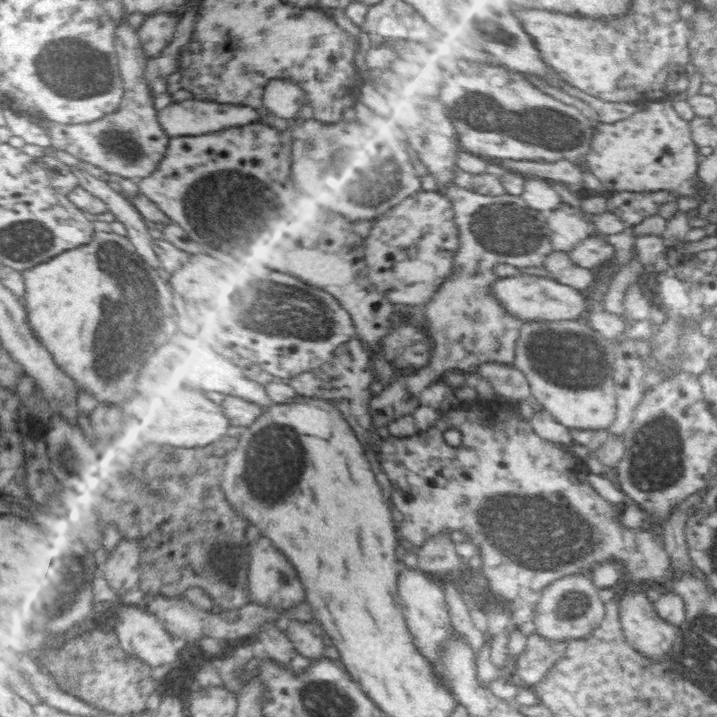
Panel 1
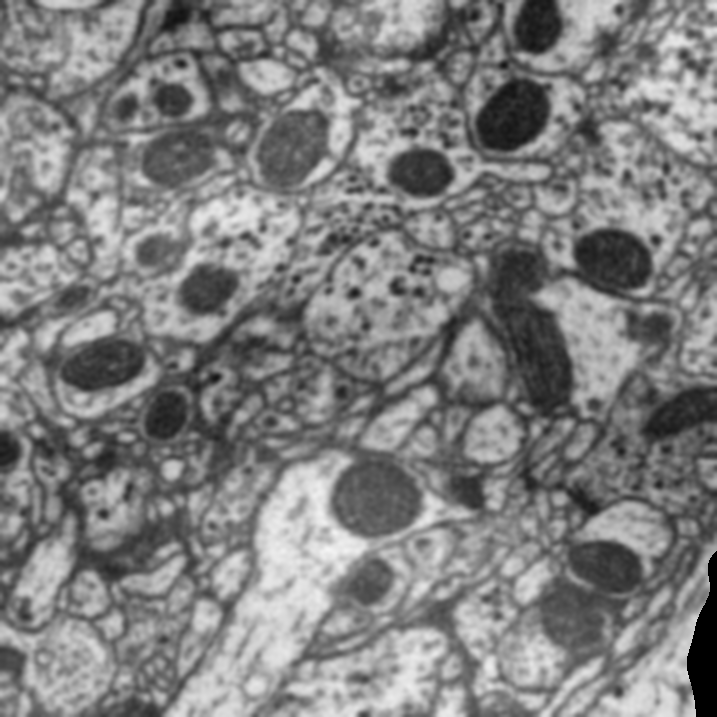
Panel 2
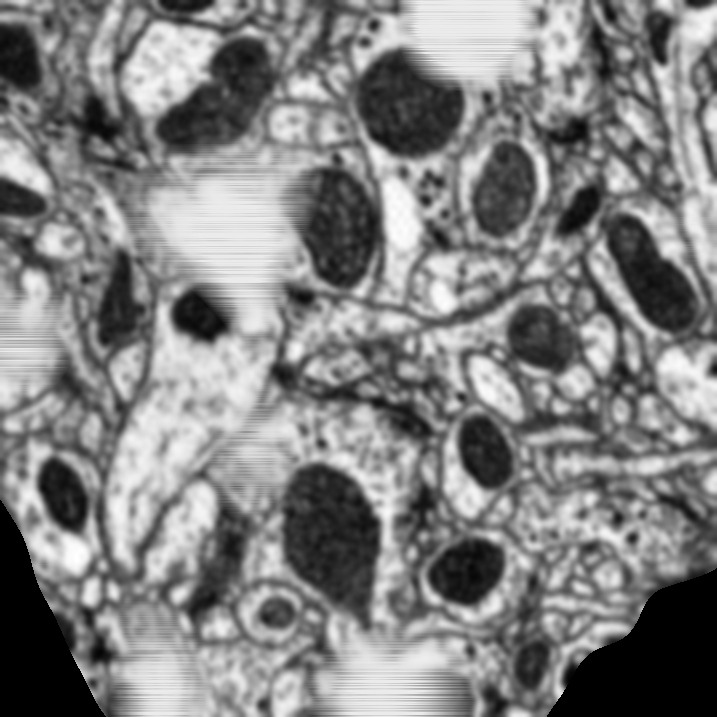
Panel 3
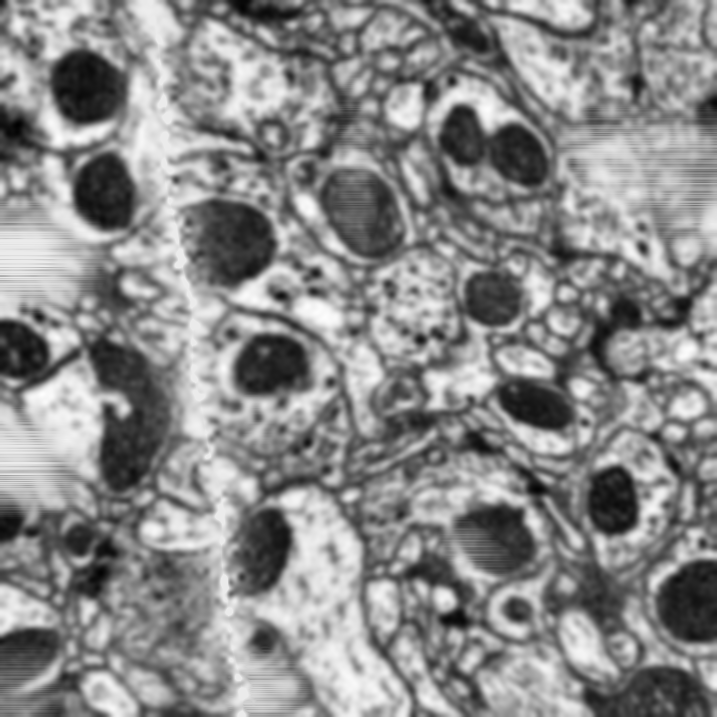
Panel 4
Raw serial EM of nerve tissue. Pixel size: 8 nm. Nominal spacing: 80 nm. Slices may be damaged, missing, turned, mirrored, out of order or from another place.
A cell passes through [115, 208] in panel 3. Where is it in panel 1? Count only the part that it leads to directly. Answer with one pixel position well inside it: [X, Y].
[173, 500]

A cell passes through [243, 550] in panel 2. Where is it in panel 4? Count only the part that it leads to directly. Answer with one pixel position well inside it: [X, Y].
[384, 610]

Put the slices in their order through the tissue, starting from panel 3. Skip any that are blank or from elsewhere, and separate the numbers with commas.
3, 1, 4, 2

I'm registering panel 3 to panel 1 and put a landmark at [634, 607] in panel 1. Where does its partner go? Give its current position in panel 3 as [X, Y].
[308, 659]

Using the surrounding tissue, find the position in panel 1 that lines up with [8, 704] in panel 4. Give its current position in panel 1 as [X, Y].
[40, 649]

